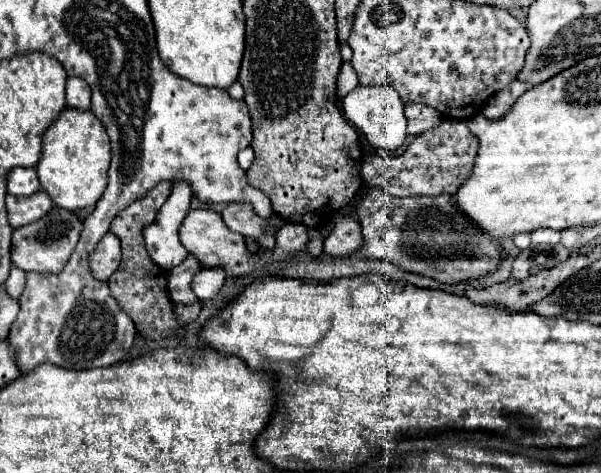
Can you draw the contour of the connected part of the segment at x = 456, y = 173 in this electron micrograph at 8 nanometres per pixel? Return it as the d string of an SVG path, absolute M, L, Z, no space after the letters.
M443 120L437 128L427 130L407 146L407 150L395 158L381 158L377 154L365 156L363 166L361 166L361 176L367 186L377 186L385 190L391 196L439 196L439 194L455 194L461 184L471 176L473 172L473 160L477 158L477 136L467 128L465 120Z

